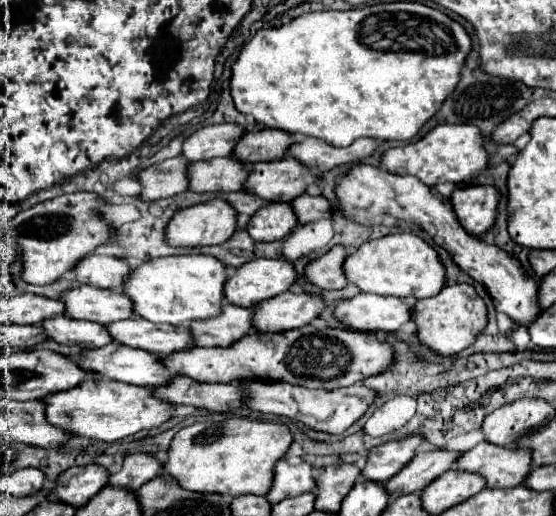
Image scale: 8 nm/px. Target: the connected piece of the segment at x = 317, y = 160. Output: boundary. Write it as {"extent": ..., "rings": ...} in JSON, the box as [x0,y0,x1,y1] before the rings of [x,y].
{"extent":[290,137,378,173],"rings":[[[308,137],[302,143],[294,143],[290,147],[290,155],[302,161],[304,165],[310,165],[314,173],[324,173],[340,165],[354,165],[360,163],[362,159],[370,157],[378,149],[378,141],[370,137],[356,139],[348,147],[334,147],[328,145],[322,139]]]}

